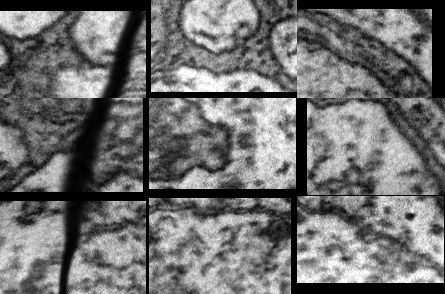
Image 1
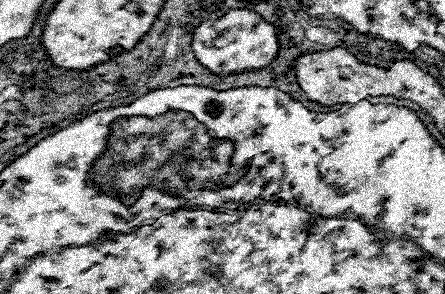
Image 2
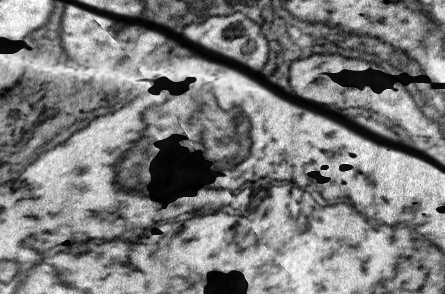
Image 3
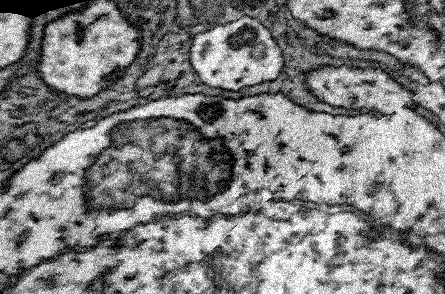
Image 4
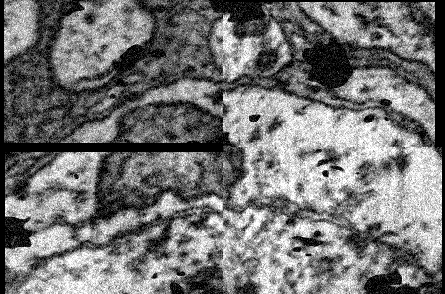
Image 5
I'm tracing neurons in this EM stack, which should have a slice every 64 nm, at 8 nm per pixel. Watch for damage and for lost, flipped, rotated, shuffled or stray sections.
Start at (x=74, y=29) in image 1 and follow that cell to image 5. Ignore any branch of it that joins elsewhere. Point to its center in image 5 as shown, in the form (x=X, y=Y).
(x=98, y=36)

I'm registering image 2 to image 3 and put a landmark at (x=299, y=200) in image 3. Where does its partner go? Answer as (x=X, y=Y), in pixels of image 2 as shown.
(x=299, y=218)

